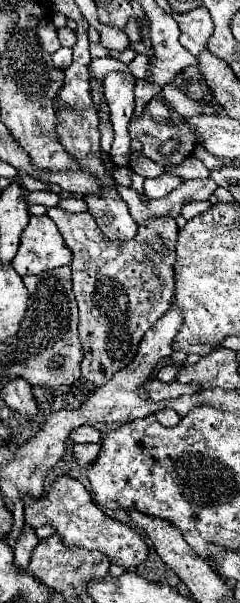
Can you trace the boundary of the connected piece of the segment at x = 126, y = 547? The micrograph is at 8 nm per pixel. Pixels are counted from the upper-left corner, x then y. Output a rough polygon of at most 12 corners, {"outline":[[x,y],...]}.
{"outline":[[57,477],[25,495],[25,523],[65,547],[101,551],[125,569],[149,555],[135,529],[107,517],[87,489]]}

